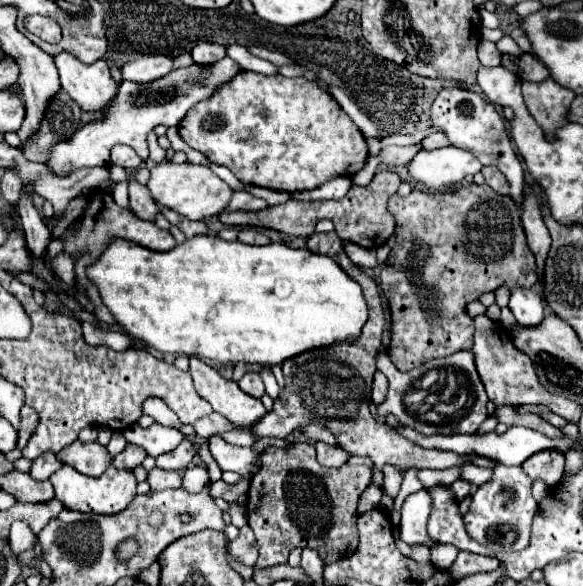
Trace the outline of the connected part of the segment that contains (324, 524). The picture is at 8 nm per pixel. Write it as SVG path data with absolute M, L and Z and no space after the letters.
M294 442L286 448L268 446L260 454L258 472L250 480L246 504L248 526L254 530L260 548L260 558L254 568L262 570L286 564L294 548L314 548L326 564L354 552L358 542L356 504L370 482L372 470L368 466L322 466L316 460L314 444Z

